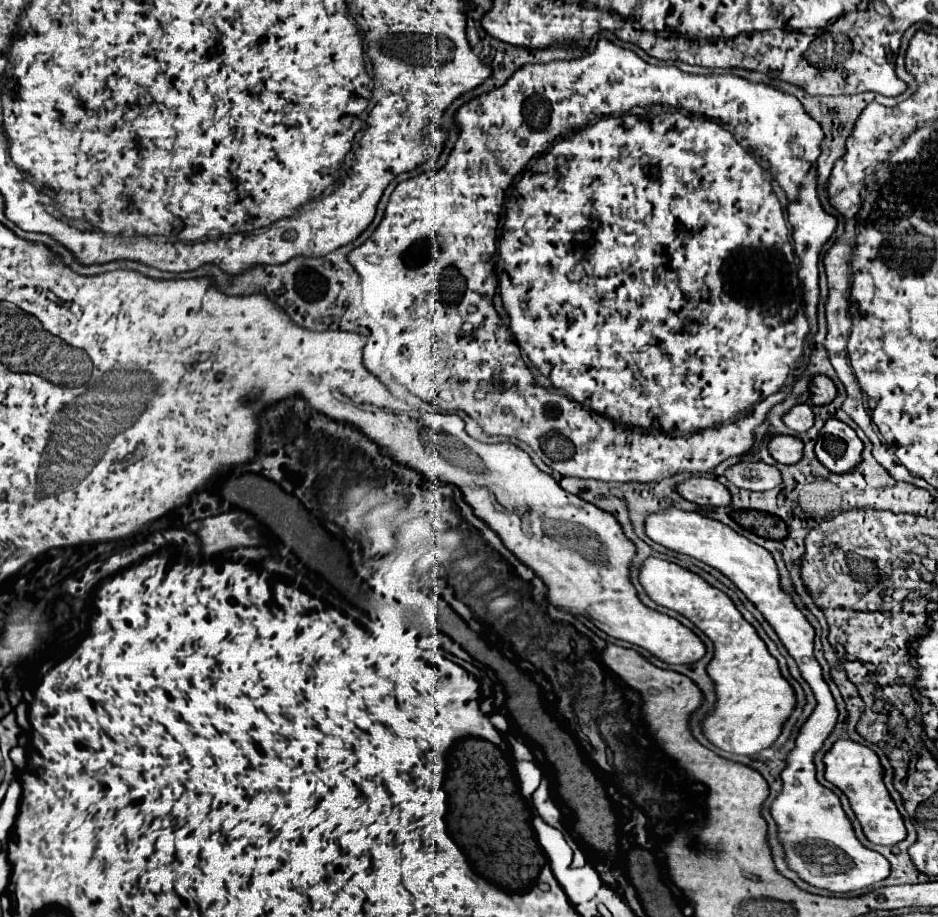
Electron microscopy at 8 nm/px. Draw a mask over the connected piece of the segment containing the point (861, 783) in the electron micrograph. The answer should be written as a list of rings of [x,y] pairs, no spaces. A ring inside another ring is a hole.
[[[839,739],[825,755],[825,777],[849,797],[851,809],[855,811],[863,833],[871,843],[895,845],[907,837],[903,817],[899,815],[897,805],[883,783],[883,767],[873,749],[851,739]]]

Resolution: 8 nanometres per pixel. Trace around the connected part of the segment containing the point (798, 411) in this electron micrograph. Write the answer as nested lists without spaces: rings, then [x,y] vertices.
[[[795,405],[789,413],[783,415],[783,423],[793,429],[795,433],[805,433],[813,427],[815,423],[815,415],[811,411],[809,405]]]

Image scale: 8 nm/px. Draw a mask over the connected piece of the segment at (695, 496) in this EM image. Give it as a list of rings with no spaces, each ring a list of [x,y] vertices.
[[[693,477],[677,485],[679,493],[697,505],[713,505],[713,507],[725,507],[731,503],[731,493],[725,485],[721,485],[715,479],[705,477]]]

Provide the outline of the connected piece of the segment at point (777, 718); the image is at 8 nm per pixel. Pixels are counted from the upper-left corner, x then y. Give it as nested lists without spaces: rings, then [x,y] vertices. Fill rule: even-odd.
[[[651,557],[643,563],[639,581],[657,605],[685,615],[715,643],[715,655],[707,671],[715,681],[719,701],[715,711],[703,721],[705,737],[719,749],[739,755],[755,755],[771,747],[793,713],[797,697],[755,627],[743,619],[735,603],[723,591],[677,563]]]

